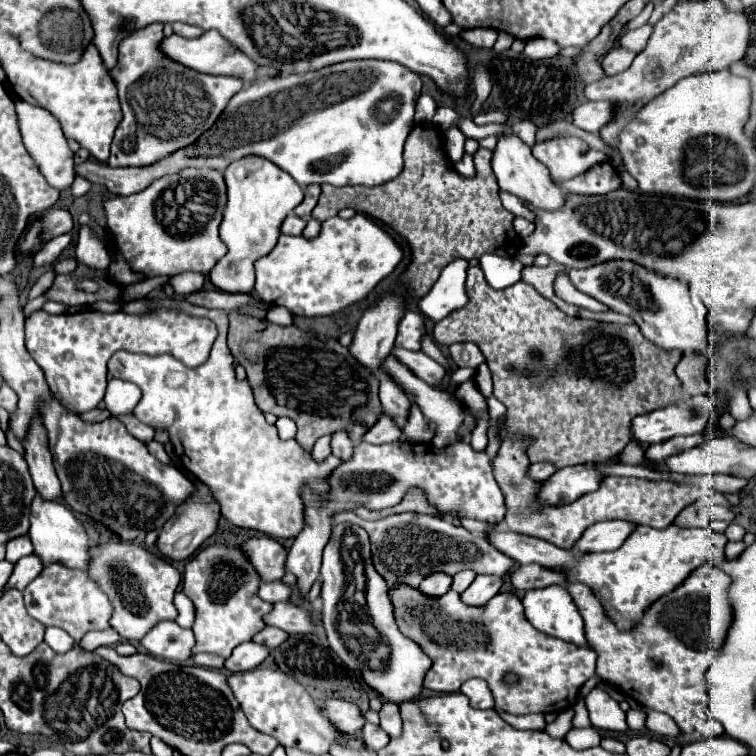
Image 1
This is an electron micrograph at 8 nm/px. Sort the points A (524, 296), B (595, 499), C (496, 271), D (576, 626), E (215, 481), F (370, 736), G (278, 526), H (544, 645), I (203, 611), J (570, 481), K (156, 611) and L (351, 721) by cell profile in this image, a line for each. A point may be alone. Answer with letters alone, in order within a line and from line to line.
A
B
C
D
E G
F
H
I
J
K
L

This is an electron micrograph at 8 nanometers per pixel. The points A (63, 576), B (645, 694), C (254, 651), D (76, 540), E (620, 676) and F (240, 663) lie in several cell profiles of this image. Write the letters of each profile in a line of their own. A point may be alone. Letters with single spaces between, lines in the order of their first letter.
A
B E
C F
D

